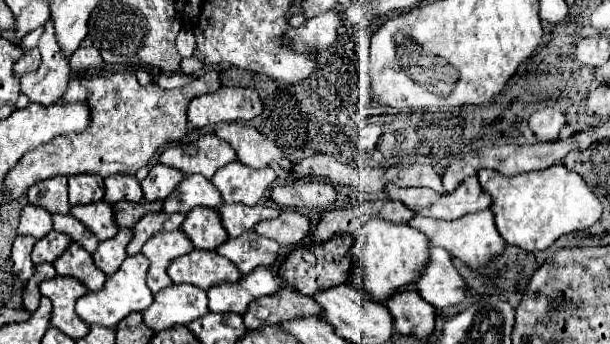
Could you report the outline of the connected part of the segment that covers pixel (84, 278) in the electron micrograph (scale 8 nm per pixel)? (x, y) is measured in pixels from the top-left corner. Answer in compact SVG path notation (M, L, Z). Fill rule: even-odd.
M72 243L66 249L66 253L62 257L58 257L58 261L54 263L54 269L58 275L78 279L82 285L88 287L88 291L102 289L102 285L106 281L106 275L94 265L92 255L76 243Z

